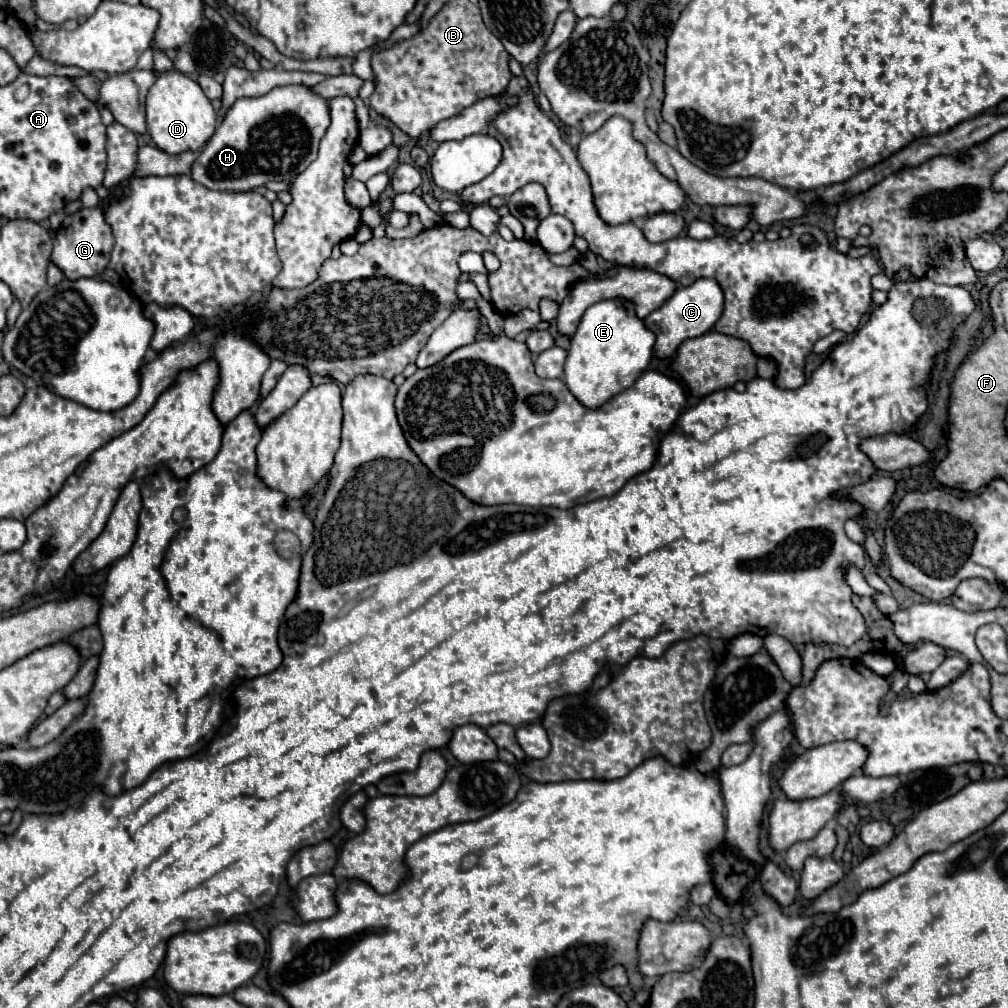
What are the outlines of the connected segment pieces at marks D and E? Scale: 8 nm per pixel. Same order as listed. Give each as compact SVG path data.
M175 69L157 77L147 95L147 129L161 151L169 155L179 155L183 151L199 151L213 135L215 127L217 115L197 81Z
M611 299L591 305L571 337L571 347L565 359L565 383L569 391L589 409L603 407L611 397L629 389L637 375L647 369L653 355L653 343L655 335L639 317L635 317L631 303Z

